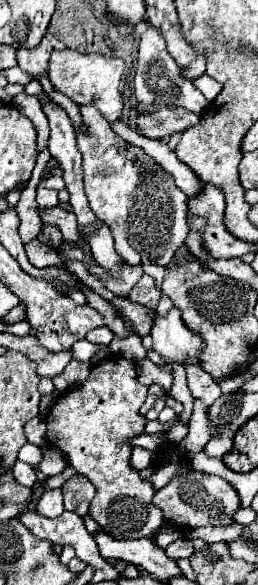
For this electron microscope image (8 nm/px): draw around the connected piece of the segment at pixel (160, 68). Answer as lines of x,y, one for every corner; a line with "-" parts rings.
147,25
141,33
133,83
135,83
137,101
143,105
143,111
149,111
151,103
161,103
161,105
169,105
169,107
185,107
187,111
195,111
199,115
201,115
201,111
207,111
207,107
209,107
209,101
193,87
193,81
181,77
181,67
167,53
165,41
163,41
159,29
155,29
155,25

